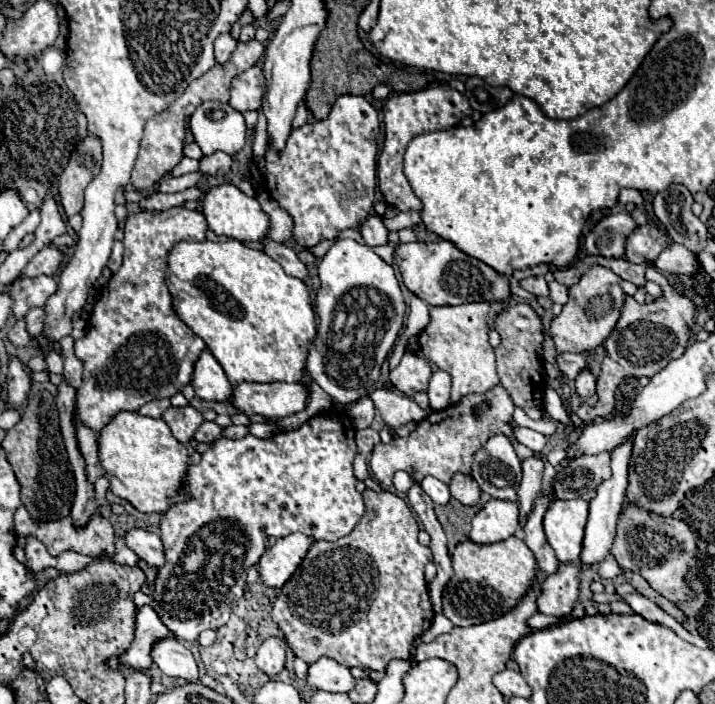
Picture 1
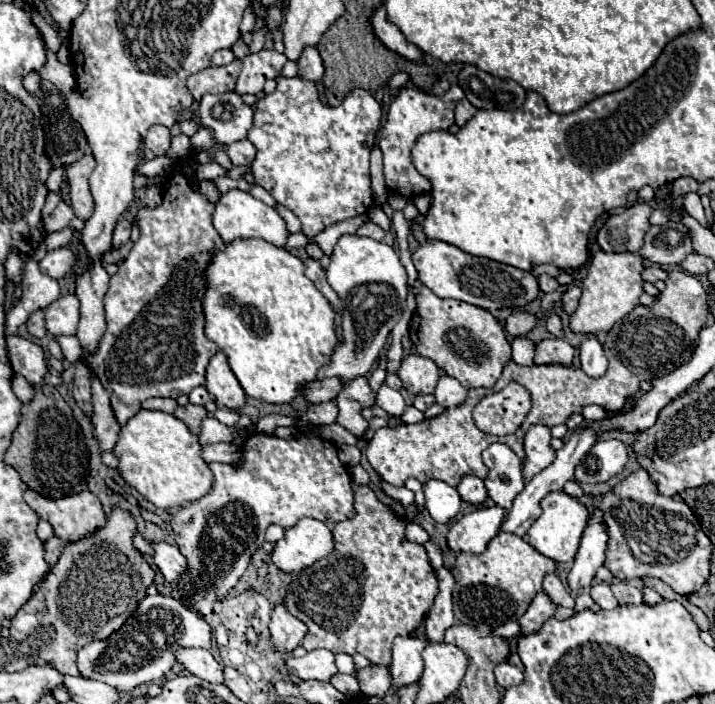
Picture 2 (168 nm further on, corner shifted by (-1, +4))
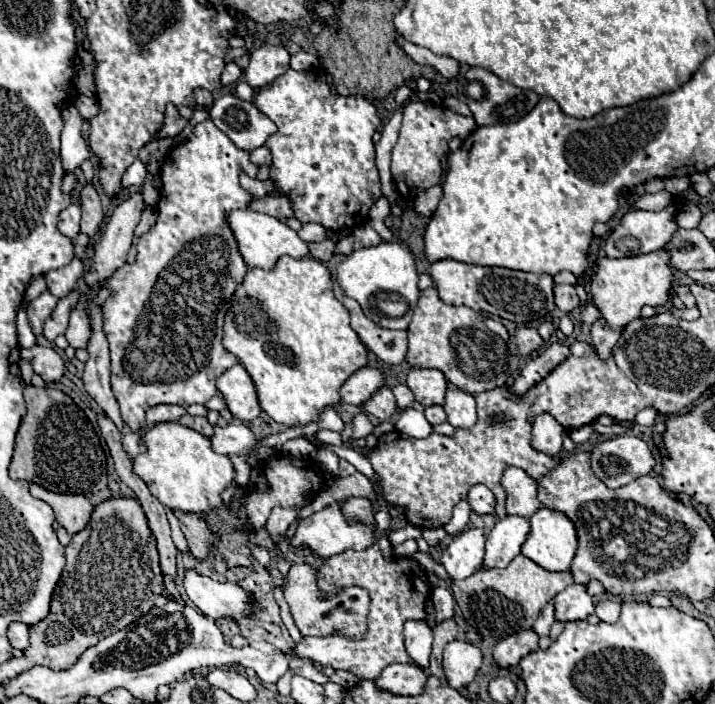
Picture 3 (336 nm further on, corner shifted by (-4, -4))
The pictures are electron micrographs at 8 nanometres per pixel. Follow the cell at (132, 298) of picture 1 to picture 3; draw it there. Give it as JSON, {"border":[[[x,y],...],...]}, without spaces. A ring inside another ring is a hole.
{"border":[[[204,120],[200,124],[194,126],[192,134],[186,138],[186,142],[178,144],[178,146],[172,146],[170,154],[166,156],[166,162],[162,166],[162,172],[160,172],[160,178],[162,178],[162,192],[160,192],[160,200],[158,200],[158,222],[138,238],[138,244],[136,244],[136,260],[134,262],[126,262],[124,266],[120,266],[110,278],[104,280],[106,288],[112,290],[112,298],[108,298],[104,304],[102,304],[102,318],[104,318],[104,324],[102,324],[102,330],[106,334],[106,340],[108,340],[108,346],[110,346],[110,360],[112,360],[112,366],[110,366],[110,384],[112,384],[112,392],[120,404],[120,414],[122,414],[122,420],[132,428],[132,432],[138,432],[138,430],[144,430],[146,428],[146,408],[152,408],[156,404],[180,404],[180,406],[190,406],[190,404],[206,404],[212,396],[218,394],[218,388],[216,388],[216,378],[232,368],[234,364],[238,364],[240,360],[230,354],[224,346],[222,346],[222,336],[224,336],[224,316],[230,308],[230,298],[234,296],[236,288],[240,286],[240,282],[244,280],[246,276],[246,264],[238,252],[238,244],[236,244],[236,238],[234,238],[234,232],[228,224],[228,212],[230,210],[236,210],[236,208],[248,208],[250,202],[254,200],[254,196],[250,192],[246,192],[242,186],[240,186],[240,180],[238,180],[238,174],[240,170],[246,170],[246,174],[256,174],[258,172],[258,166],[250,162],[250,152],[244,152],[240,148],[234,146],[234,142],[214,126],[212,120]]]}

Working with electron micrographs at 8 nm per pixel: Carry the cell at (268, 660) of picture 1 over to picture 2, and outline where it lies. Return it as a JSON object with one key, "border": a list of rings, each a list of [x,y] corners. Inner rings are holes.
{"border":[[[279,604],[271,614],[269,632],[271,644],[277,652],[291,652],[301,644],[303,636],[307,634],[307,626],[299,622],[295,616],[291,616],[283,604]]]}

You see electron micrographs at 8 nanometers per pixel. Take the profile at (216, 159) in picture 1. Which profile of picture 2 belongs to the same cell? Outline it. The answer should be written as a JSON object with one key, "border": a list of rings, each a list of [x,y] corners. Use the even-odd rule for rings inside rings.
{"border":[[[239,140],[239,142],[233,142],[231,146],[227,146],[225,152],[231,158],[233,166],[251,166],[257,150],[249,140]]]}

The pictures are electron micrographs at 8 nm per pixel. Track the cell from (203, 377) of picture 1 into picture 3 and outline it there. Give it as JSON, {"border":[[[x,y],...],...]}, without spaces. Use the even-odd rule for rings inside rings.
{"border":[[[242,364],[226,370],[226,374],[222,374],[218,378],[216,386],[218,386],[220,394],[224,396],[228,410],[234,414],[234,418],[254,420],[260,416],[262,408],[258,404],[256,386]]]}

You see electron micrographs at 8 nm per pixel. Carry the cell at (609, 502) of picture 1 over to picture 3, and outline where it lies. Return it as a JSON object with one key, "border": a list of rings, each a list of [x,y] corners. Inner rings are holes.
{"border":[[[570,584],[566,590],[554,596],[552,604],[554,604],[554,616],[558,622],[586,620],[590,614],[594,614],[594,604],[584,584]]]}

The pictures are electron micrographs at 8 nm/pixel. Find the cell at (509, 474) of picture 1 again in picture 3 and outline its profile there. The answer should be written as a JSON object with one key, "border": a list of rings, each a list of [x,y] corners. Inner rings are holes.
{"border":[[[510,466],[506,468],[506,474],[502,476],[502,486],[506,486],[506,512],[514,516],[530,518],[536,510],[542,508],[542,504],[536,498],[538,482],[534,482],[526,472]]]}

